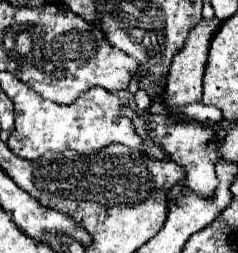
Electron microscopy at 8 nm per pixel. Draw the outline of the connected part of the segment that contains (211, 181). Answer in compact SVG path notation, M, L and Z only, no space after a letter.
M153 97L153 105L149 107L149 113L153 115L153 121L147 121L147 131L153 137L155 143L159 143L169 157L185 167L185 181L187 189L199 193L199 195L213 195L217 187L215 177L215 163L217 163L217 135L211 127L201 127L201 123L187 123L181 119L173 119L169 111L163 107L161 99Z

